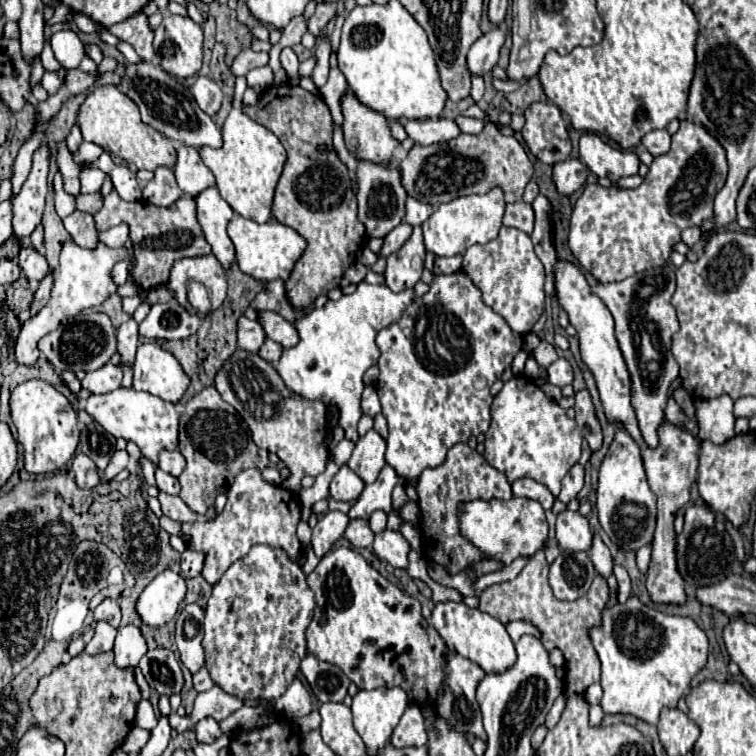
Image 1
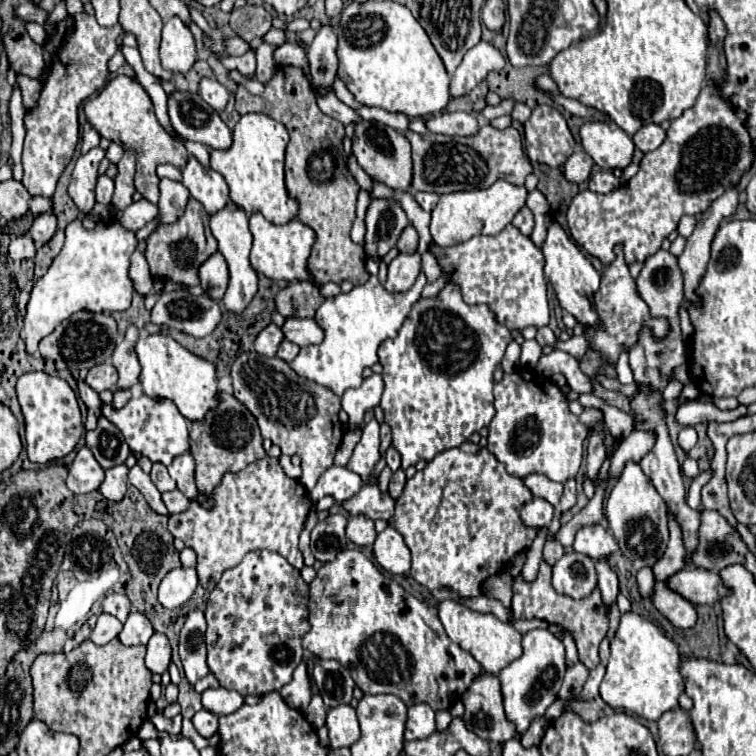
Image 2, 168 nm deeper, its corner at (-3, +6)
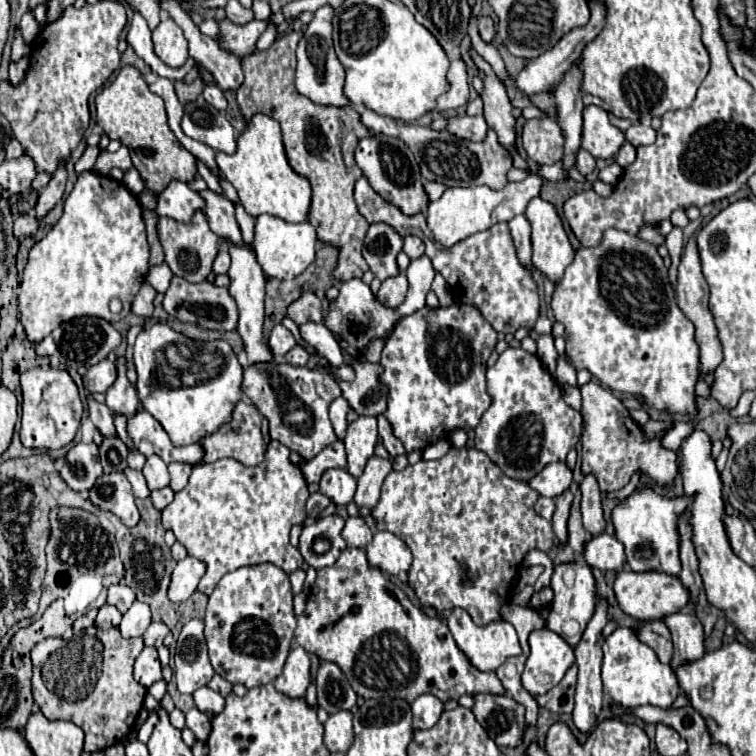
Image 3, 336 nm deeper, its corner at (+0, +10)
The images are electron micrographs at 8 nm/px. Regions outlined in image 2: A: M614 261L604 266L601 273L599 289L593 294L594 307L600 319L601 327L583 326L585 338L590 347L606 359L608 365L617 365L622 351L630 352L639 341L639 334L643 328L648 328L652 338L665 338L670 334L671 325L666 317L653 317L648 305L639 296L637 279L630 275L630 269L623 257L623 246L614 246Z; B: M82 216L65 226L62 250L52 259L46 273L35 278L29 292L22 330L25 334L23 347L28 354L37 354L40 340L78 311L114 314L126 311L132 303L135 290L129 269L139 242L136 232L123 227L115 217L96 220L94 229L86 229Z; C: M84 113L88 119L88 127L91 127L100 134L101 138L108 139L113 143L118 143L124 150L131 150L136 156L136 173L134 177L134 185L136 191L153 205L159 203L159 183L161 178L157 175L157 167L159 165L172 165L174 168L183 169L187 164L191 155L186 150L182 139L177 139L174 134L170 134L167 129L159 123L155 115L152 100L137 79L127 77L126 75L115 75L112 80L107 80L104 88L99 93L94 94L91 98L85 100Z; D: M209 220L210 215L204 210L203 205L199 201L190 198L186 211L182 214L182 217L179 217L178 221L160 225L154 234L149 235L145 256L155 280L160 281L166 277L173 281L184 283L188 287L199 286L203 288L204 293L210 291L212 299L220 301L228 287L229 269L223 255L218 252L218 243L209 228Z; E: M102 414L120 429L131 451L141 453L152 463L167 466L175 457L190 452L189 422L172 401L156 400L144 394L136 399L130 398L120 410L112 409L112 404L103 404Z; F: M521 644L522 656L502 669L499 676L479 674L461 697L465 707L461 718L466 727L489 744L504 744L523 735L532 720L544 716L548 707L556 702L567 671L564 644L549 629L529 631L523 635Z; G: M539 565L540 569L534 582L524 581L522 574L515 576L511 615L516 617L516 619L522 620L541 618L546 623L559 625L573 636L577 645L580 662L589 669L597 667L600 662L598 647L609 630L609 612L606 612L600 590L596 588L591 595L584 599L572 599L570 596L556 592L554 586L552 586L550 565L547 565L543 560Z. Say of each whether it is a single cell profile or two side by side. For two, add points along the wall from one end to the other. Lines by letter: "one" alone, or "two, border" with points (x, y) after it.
A: one
B: one
C: one
D: two, border (217, 252), (214, 252), (198, 268), (199, 285)
E: one
F: two, border (499, 676), (502, 707), (506, 718), (514, 726), (517, 735)
G: one

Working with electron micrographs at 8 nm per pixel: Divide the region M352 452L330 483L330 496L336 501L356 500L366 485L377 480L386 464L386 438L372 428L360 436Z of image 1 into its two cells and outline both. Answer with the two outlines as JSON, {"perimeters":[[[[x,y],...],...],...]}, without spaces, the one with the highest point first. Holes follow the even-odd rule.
{"perimeters":[[[[372,428],[360,436],[352,452],[346,465],[355,471],[366,485],[375,482],[386,464],[386,438]]],[[[346,464],[338,469],[338,473],[333,477],[330,484],[331,498],[341,502],[356,500],[366,486],[363,479]]]]}

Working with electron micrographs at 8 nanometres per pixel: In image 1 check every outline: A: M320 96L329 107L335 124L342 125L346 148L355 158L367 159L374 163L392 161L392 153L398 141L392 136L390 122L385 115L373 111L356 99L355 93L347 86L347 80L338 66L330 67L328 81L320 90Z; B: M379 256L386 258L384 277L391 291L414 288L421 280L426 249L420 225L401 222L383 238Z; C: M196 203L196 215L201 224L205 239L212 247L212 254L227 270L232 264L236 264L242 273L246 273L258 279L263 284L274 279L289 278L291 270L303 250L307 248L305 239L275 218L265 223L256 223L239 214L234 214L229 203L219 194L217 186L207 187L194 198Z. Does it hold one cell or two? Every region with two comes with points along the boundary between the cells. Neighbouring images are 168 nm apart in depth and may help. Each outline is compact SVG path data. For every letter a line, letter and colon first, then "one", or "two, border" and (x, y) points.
A: two, border (346, 85), (339, 97), (339, 106), (343, 117), (342, 124)
B: two, border (412, 226), (410, 234), (404, 243), (386, 258)
C: two, border (234, 214), (226, 224), (226, 232), (234, 248), (233, 260), (235, 262)

